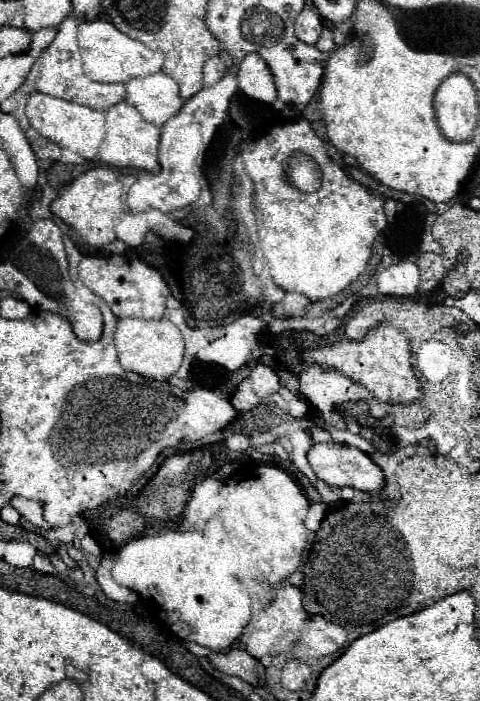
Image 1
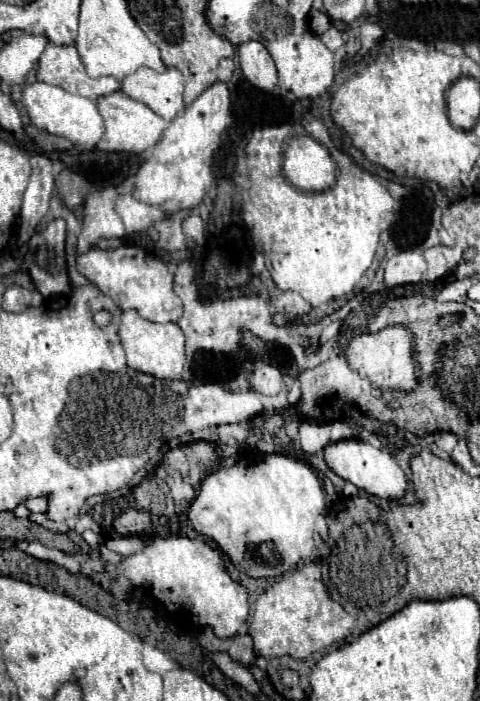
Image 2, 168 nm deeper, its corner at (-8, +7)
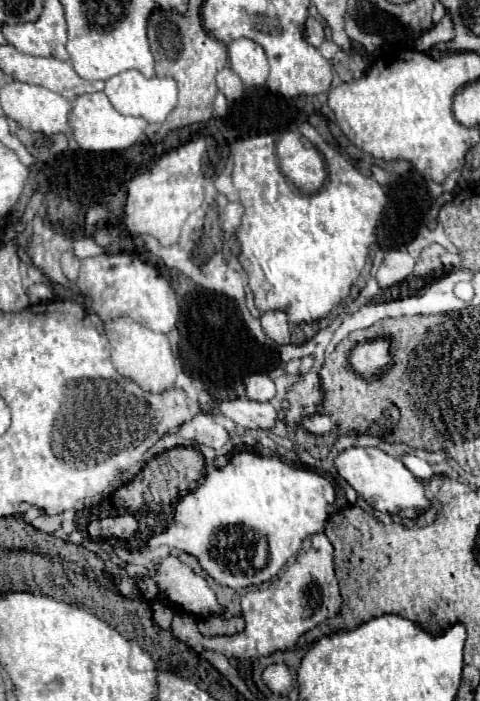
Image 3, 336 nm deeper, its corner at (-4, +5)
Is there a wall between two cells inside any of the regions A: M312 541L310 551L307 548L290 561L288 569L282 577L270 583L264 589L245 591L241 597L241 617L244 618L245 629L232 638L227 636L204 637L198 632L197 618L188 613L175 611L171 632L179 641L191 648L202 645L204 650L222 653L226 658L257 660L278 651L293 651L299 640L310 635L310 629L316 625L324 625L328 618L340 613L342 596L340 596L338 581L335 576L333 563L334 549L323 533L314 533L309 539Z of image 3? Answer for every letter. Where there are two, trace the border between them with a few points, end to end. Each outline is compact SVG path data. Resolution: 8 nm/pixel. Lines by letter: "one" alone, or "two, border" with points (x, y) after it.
A: one

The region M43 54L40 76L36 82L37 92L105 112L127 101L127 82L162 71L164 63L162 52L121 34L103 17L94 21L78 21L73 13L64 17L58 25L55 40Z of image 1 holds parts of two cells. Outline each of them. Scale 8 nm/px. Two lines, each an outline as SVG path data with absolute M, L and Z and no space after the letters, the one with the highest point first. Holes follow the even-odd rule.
M70 13L58 25L55 40L43 51L44 58L42 58L42 66L40 66L40 76L36 82L37 92L106 112L116 104L127 101L127 88L122 83L102 84L94 82L85 73L81 50L77 45L78 24L77 17Z
M98 17L94 21L79 21L77 28L77 45L81 50L85 73L94 82L102 84L127 84L132 78L148 76L162 71L164 54L159 50L148 48L142 42L134 40L127 34L121 34L113 24Z

